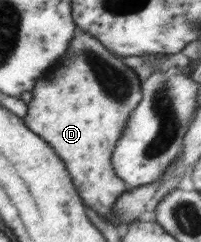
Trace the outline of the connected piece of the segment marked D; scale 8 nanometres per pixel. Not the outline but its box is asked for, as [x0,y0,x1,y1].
[22,28,143,226]

